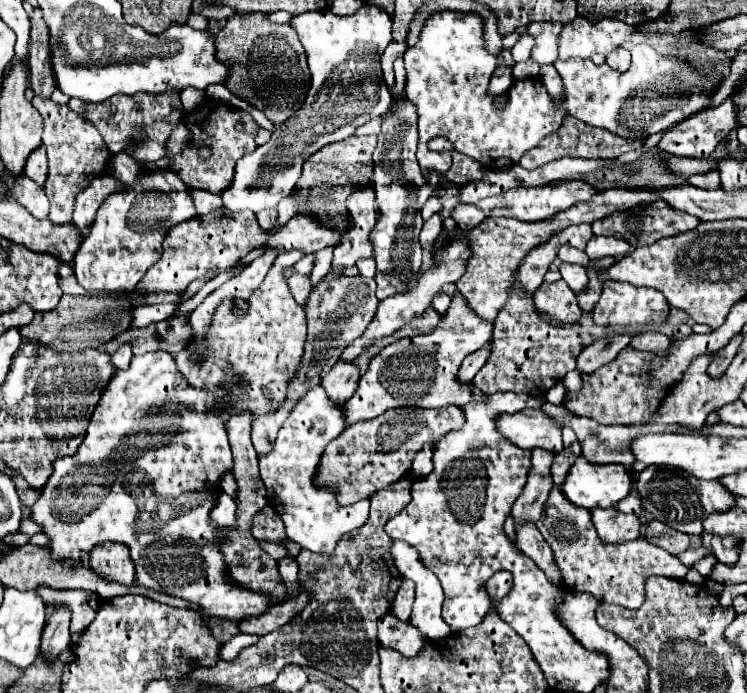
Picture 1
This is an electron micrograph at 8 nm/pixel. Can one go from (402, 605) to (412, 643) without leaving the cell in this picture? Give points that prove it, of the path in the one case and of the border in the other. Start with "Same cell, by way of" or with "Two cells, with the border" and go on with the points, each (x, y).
Two cells, with the border (390, 613), (393, 614), (393, 616), (395, 616), (395, 618), (397, 618), (397, 620), (400, 620), (401, 622), (409, 622)

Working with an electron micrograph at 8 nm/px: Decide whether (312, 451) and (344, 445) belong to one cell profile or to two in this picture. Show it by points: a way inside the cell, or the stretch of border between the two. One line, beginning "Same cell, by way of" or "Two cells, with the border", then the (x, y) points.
Two cells, with the border (349, 424), (345, 431), (326, 447), (315, 481), (316, 485), (320, 487), (333, 489), (336, 492), (336, 499), (340, 502)

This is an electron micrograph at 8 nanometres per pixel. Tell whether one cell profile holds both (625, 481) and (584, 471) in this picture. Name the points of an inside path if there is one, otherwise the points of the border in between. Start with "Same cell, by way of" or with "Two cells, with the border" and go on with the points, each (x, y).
Same cell, by way of (601, 486)

